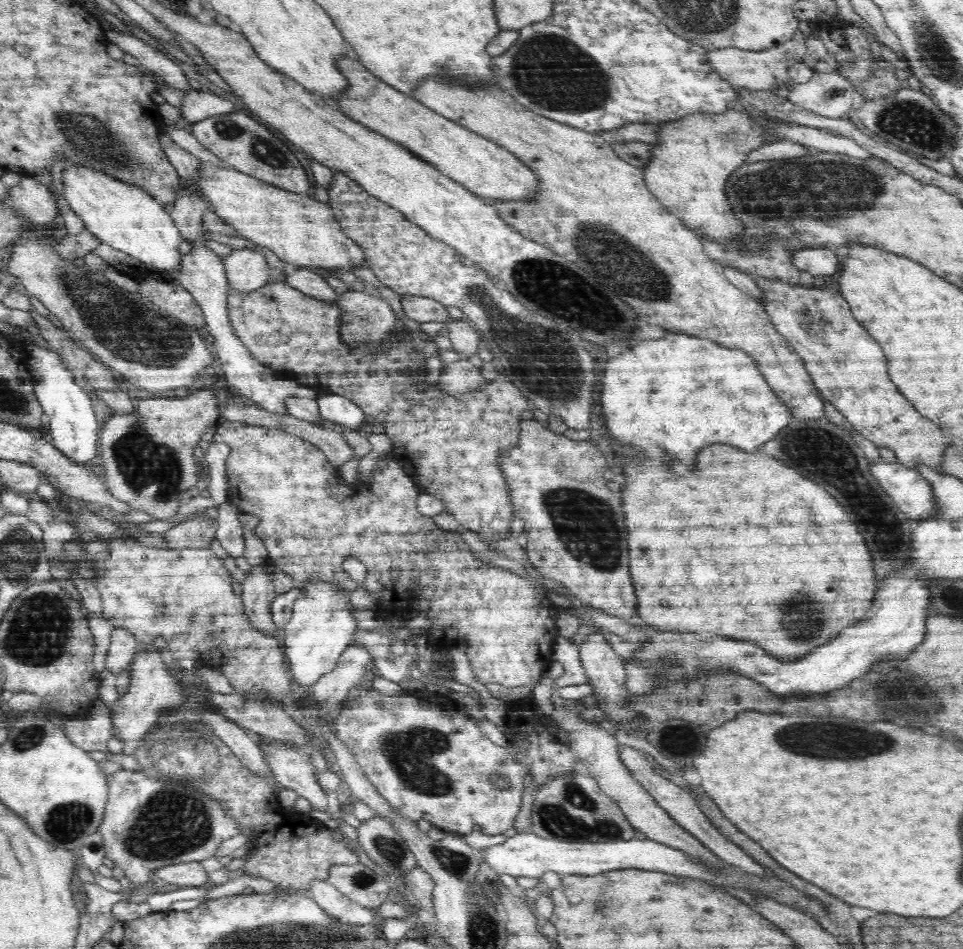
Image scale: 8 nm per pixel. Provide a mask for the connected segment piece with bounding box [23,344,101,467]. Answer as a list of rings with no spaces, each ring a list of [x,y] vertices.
[[[44,346],[23,347],[28,351],[26,368],[32,368],[36,399],[48,416],[48,437],[56,450],[78,467],[91,465],[98,460],[99,429],[101,423],[94,414],[94,405],[87,391],[76,384],[76,380],[59,354]]]

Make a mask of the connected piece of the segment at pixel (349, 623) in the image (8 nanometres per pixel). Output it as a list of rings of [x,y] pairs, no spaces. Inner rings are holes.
[[[302,582],[297,584],[301,595],[295,601],[291,619],[280,632],[282,654],[292,680],[303,686],[313,685],[321,676],[335,669],[340,655],[352,643],[358,622],[350,595],[342,595],[334,584]]]

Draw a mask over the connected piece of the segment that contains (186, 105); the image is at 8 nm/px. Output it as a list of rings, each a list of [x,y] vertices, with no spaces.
[[[189,88],[181,94],[181,110],[184,119],[194,124],[211,116],[234,112],[234,103],[209,90]]]

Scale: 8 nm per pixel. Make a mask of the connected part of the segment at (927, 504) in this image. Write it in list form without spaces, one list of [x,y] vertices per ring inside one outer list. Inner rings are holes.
[[[877,460],[870,464],[869,470],[906,516],[917,521],[934,512],[936,503],[932,487],[916,468],[904,466],[901,462],[886,464]]]

